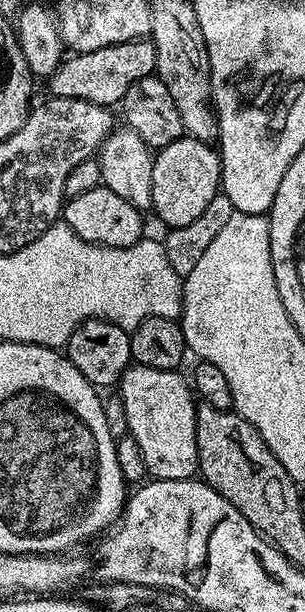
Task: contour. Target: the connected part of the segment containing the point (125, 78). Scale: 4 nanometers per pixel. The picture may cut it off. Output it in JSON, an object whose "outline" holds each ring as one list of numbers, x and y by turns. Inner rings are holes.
{"outline":[[149,39,127,41,88,53,75,53,67,57,48,80,53,97,85,99,99,106,121,103,128,88,155,71,155,46]]}

